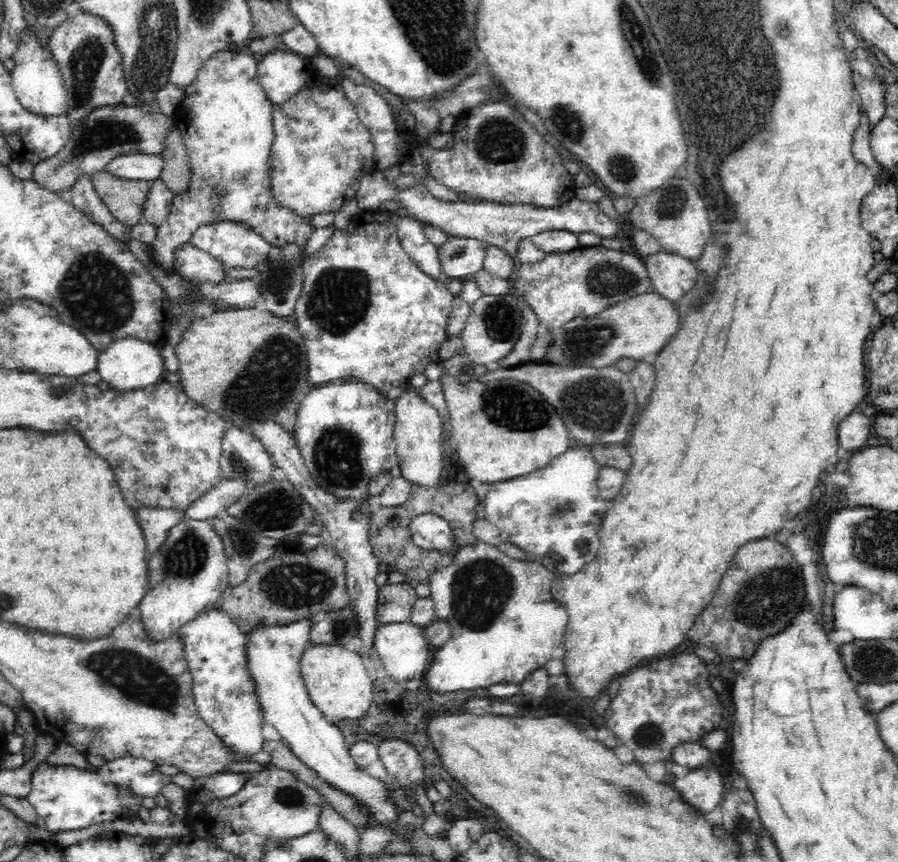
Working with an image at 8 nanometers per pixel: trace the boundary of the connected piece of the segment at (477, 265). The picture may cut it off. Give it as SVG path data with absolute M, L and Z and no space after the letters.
M449 237L444 244L437 246L439 262L442 264L443 278L454 279L463 282L466 276L476 274L484 268L486 244L475 238Z

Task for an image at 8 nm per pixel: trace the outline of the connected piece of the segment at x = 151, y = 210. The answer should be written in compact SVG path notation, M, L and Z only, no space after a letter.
M162 179L150 183L149 194L142 206L141 222L150 223L157 228L170 214L174 193L164 184Z

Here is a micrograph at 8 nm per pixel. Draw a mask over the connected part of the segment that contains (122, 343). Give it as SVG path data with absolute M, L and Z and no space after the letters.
M130 337L120 338L99 352L96 366L96 371L100 373L101 380L107 382L110 389L116 389L118 392L136 390L156 384L161 379L165 369L164 359L160 355L160 345Z

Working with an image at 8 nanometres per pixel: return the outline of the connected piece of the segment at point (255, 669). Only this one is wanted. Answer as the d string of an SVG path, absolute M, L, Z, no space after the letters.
M302 619L288 626L256 626L247 635L248 667L256 681L258 701L264 709L262 724L274 726L282 739L290 744L291 752L331 786L356 797L357 802L369 810L373 821L378 820L377 825L397 827L402 813L388 795L385 783L358 768L338 724L327 721L307 693L300 662L312 626L310 619Z

